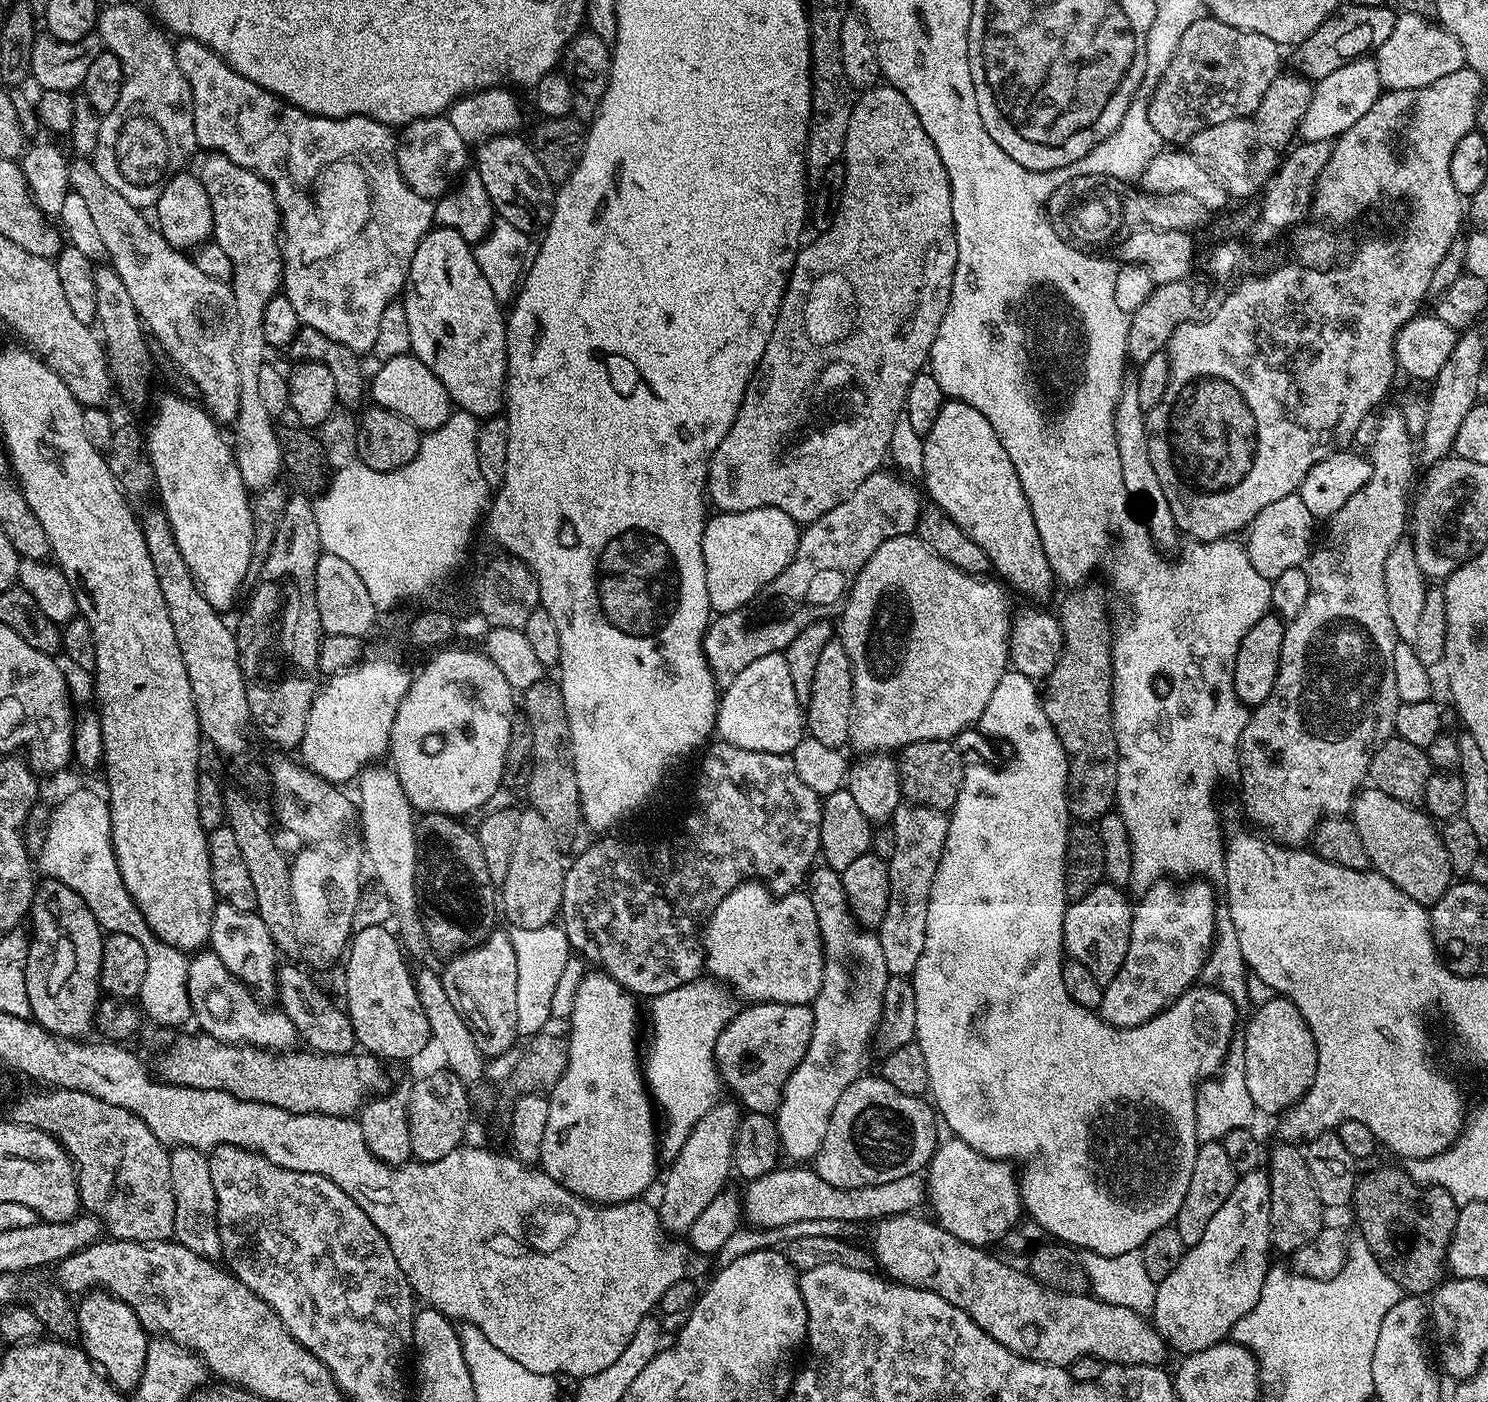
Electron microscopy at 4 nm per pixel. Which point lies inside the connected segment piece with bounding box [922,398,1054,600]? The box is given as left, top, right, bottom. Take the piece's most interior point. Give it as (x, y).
(967, 472)

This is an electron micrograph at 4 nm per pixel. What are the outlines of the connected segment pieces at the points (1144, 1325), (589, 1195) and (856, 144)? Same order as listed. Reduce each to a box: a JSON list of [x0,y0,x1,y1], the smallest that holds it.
[[871,1214,1166,1366],[538,970,658,1204],[706,86,958,525]]

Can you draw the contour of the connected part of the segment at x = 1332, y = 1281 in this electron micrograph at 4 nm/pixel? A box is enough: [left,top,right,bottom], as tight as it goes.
[1231,1238,1402,1384]

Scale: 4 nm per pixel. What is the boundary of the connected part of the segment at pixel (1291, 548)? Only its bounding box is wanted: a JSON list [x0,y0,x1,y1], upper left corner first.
[1246,494,1314,581]

